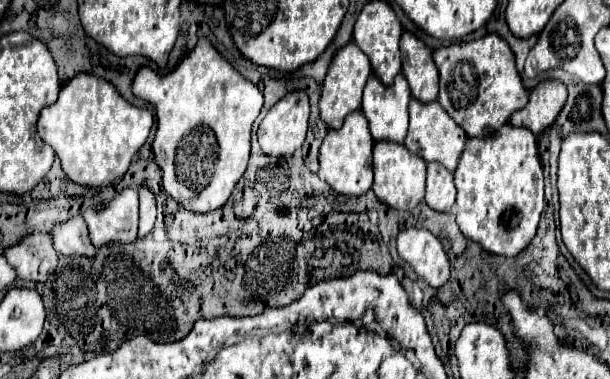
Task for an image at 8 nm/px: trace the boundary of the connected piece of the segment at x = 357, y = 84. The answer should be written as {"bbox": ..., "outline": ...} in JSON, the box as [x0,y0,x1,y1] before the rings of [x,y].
{"bbox":[320,42,372,128],"outline":[[[350,42],[348,46],[344,46],[342,50],[336,52],[328,74],[322,82],[322,94],[320,94],[320,118],[330,126],[330,128],[340,128],[344,118],[360,108],[360,100],[362,100],[362,90],[364,84],[368,80],[368,76],[372,74],[370,68],[370,60],[368,56],[354,44]]]}

